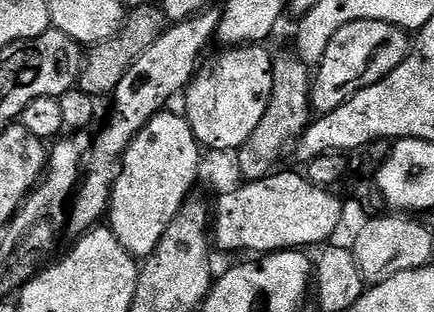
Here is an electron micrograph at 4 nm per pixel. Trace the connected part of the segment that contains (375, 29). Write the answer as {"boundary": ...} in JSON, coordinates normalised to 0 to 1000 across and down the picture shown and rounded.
{"boundary":[[[823,67],[802,74],[765,112],[765,138],[719,234],[714,343],[726,365],[774,356],[820,292],[876,266],[940,176],[949,131],[938,96],[882,67]]]}

